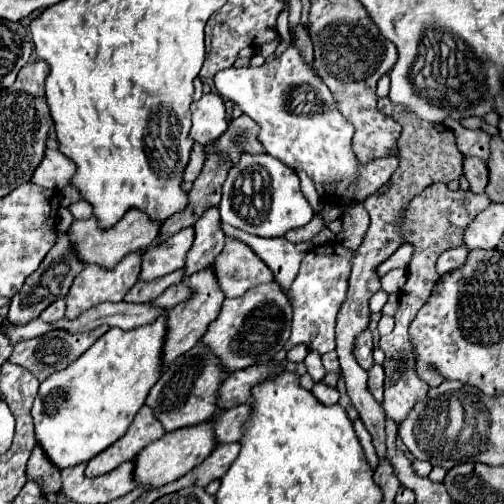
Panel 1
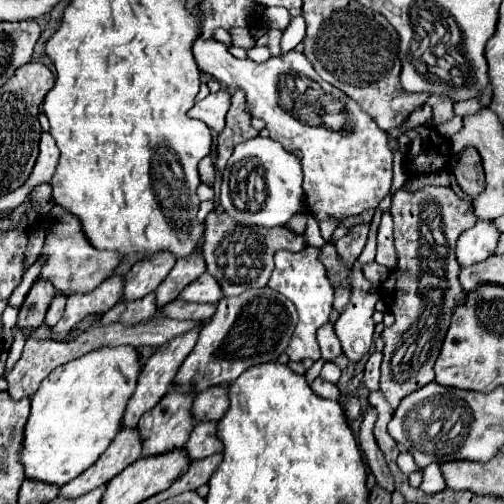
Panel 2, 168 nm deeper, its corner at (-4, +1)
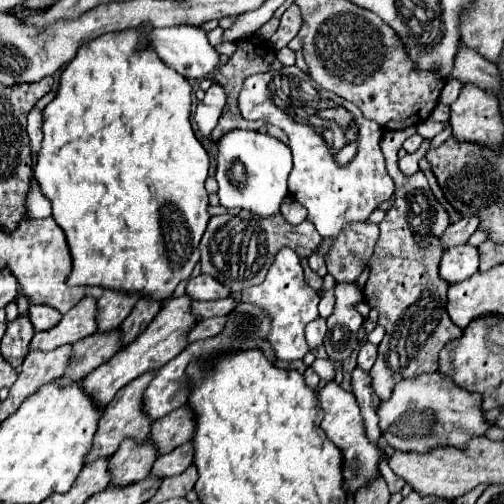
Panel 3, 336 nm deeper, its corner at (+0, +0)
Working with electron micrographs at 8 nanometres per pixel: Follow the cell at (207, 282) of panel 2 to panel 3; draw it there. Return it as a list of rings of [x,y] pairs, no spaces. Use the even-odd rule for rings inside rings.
[[[206,274],[190,278],[188,286],[186,286],[186,294],[192,300],[220,300],[220,298],[230,296],[226,286],[222,286],[218,280],[214,280],[212,276],[206,276]]]

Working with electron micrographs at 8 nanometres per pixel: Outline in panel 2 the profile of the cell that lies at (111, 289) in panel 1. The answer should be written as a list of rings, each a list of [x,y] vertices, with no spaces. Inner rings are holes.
[[[110,277],[104,283],[100,283],[92,293],[76,293],[68,299],[66,303],[66,313],[64,317],[52,327],[52,339],[56,341],[66,341],[68,333],[72,329],[78,329],[78,325],[90,317],[102,317],[108,309],[116,305],[120,299],[120,277]]]

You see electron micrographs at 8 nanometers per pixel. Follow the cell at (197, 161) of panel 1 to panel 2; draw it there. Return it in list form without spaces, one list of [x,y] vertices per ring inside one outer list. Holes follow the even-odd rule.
[[[204,157],[200,161],[200,177],[202,177],[202,183],[212,187],[214,181],[216,181],[216,171],[214,171],[214,163],[210,157]]]

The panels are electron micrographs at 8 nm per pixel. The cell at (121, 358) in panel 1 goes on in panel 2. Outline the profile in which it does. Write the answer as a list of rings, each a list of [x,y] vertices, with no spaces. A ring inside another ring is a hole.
[[[132,345],[96,349],[84,357],[78,357],[76,361],[70,361],[68,365],[62,365],[60,369],[54,369],[42,381],[30,401],[30,415],[24,425],[24,441],[20,451],[20,463],[24,465],[26,479],[62,487],[64,483],[76,479],[90,465],[94,465],[120,431],[120,417],[126,409],[132,389],[136,387],[140,369],[142,365],[136,361],[136,349],[132,349]]]

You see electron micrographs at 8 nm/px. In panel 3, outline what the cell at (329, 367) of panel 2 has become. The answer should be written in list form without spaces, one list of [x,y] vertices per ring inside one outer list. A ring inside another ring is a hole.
[[[336,380],[326,382],[320,390],[320,406],[324,408],[324,420],[322,430],[328,434],[328,438],[342,448],[344,452],[344,488],[346,492],[356,492],[360,486],[368,484],[378,474],[378,460],[380,460],[380,448],[376,448],[364,432],[364,422],[360,416],[360,410],[356,406],[356,398],[352,392],[346,392],[340,388]]]

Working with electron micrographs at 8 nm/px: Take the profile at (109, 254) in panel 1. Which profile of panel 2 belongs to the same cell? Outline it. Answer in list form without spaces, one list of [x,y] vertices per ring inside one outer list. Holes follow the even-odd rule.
[[[64,213],[46,231],[46,241],[44,241],[40,255],[44,257],[44,265],[40,269],[38,279],[50,281],[54,285],[54,289],[66,297],[70,297],[74,293],[90,293],[118,265],[118,255],[114,251],[100,251],[88,243],[88,239],[82,235],[82,225],[80,225],[78,217],[72,217],[70,213]]]

